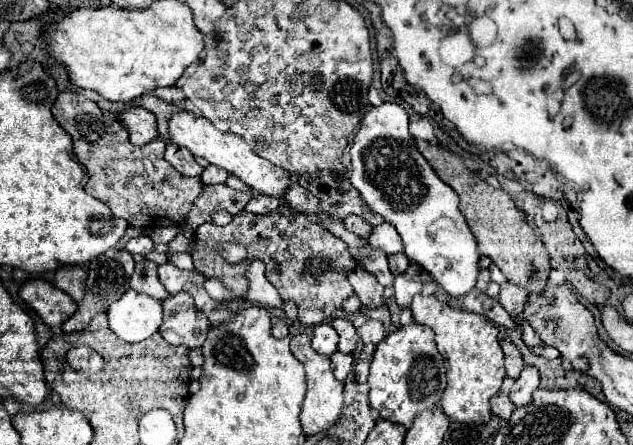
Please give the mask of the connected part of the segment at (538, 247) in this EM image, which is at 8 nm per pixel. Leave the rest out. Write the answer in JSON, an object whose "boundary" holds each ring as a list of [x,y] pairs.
{"boundary":[[[423,140],[417,142],[417,148],[433,166],[437,176],[459,194],[461,200],[459,210],[463,212],[471,232],[475,234],[481,254],[489,256],[511,284],[525,288],[527,294],[541,294],[541,290],[545,290],[547,286],[547,278],[551,270],[549,254],[545,246],[537,240],[535,230],[527,222],[525,214],[515,206],[513,198],[503,190],[491,188],[483,178],[471,172],[459,156],[451,154],[449,150],[443,150]]]}

